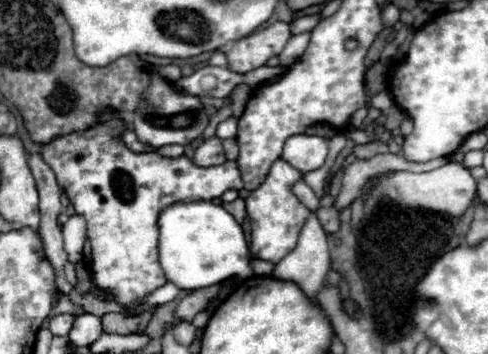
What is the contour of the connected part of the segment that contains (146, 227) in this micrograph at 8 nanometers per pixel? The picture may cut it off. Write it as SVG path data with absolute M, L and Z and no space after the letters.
M119 118L109 120L107 124L95 124L85 132L73 132L43 146L43 160L53 168L59 186L67 192L77 214L83 214L87 220L87 236L91 240L91 270L95 286L99 290L111 290L111 300L125 306L127 314L137 314L137 306L157 288L161 288L167 278L161 270L157 258L157 216L163 208L173 202L185 200L213 200L223 192L243 188L237 162L225 162L211 168L199 168L189 158L165 158L157 152L135 154L125 148L119 140L119 134L125 130L125 124Z

